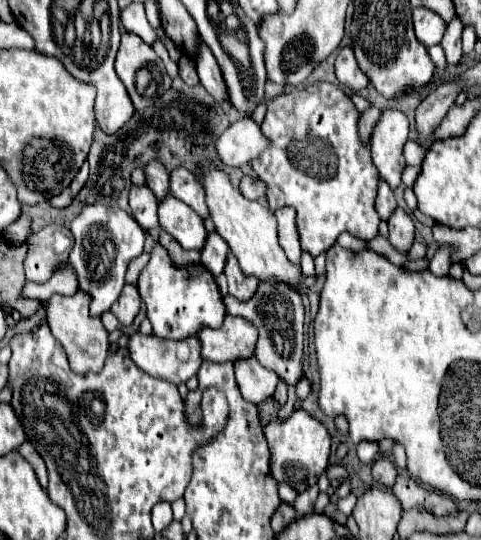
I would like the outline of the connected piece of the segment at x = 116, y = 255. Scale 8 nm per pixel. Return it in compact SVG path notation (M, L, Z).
M85 207L69 225L73 233L73 249L69 253L69 263L75 267L79 277L79 287L93 297L91 315L101 315L117 301L123 285L125 271L131 259L143 253L145 233L139 223L119 207Z

